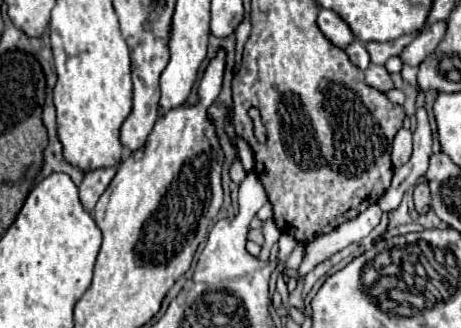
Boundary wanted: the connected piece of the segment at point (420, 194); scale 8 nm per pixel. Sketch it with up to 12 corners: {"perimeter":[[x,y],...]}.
{"perimeter":[[427,184],[413,190],[415,210],[427,214],[431,210],[431,194]]}

